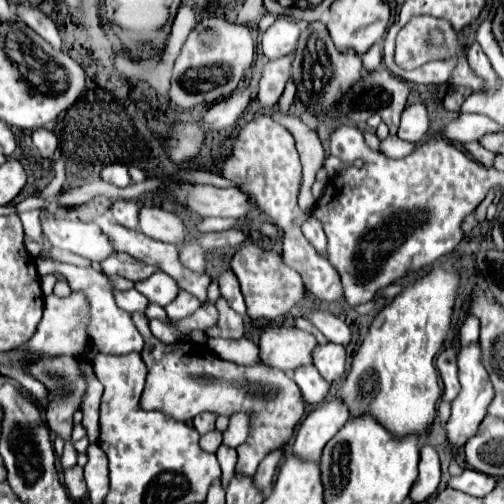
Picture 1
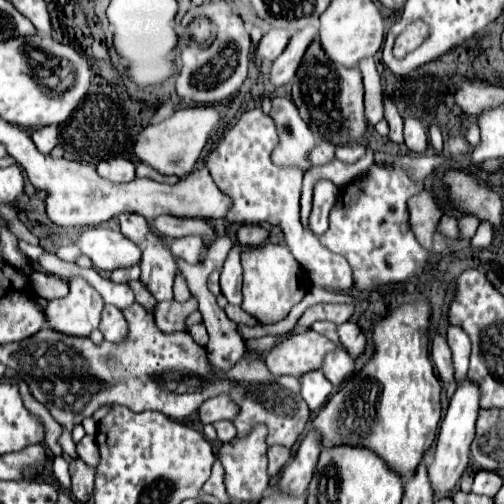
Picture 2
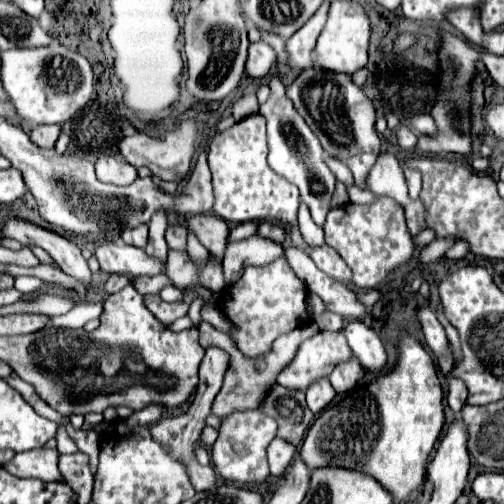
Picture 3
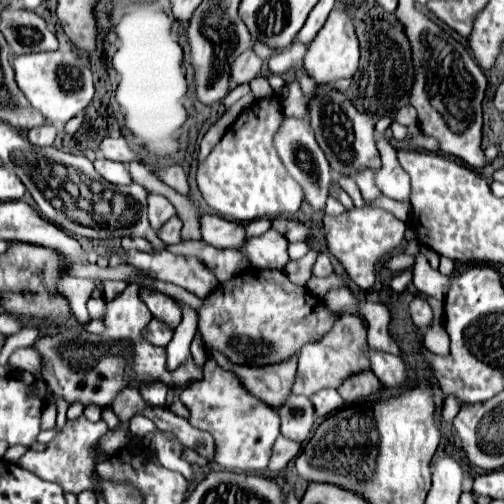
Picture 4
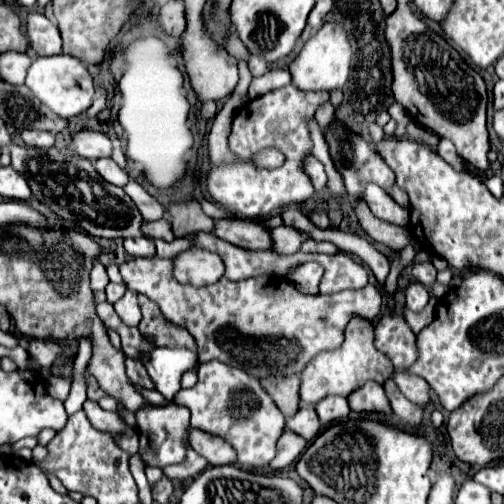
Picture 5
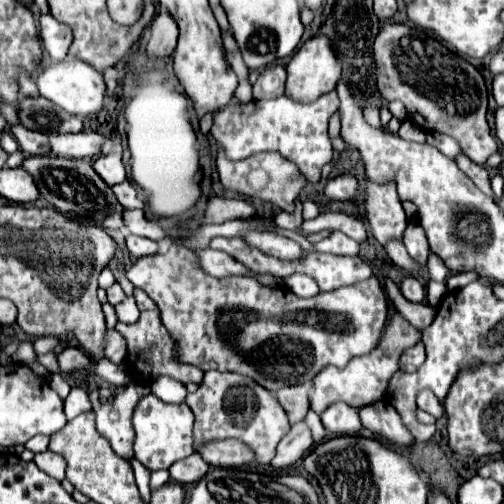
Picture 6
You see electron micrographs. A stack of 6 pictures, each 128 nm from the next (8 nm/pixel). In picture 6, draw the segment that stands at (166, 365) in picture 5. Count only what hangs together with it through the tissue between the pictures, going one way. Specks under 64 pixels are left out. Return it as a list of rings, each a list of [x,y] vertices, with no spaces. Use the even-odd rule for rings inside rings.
[[[158,376],[154,382],[152,382],[152,394],[156,394],[160,400],[164,402],[170,402],[170,404],[178,404],[178,402],[184,402],[184,396],[186,396],[186,388],[182,382],[174,380],[172,376]]]

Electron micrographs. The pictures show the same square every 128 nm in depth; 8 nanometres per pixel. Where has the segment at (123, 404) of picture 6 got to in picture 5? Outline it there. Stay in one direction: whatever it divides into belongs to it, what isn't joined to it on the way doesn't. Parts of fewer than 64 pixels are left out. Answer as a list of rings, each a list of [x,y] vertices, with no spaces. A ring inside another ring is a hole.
[[[86,400],[84,402],[84,412],[86,412],[86,416],[88,416],[88,420],[92,422],[94,428],[106,430],[112,436],[116,436],[118,442],[124,442],[124,450],[130,456],[138,452],[138,432],[132,430],[126,422],[122,422],[118,414],[102,410],[98,406],[98,402],[92,402],[92,400]]]

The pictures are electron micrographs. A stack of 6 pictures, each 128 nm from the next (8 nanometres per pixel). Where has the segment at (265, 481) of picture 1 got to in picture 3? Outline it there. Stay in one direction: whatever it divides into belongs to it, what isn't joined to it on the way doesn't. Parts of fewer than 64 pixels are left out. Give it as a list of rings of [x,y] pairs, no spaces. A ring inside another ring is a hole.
[[[274,438],[268,446],[268,462],[270,462],[270,474],[272,476],[280,476],[286,466],[292,462],[296,454],[296,448],[280,438]]]

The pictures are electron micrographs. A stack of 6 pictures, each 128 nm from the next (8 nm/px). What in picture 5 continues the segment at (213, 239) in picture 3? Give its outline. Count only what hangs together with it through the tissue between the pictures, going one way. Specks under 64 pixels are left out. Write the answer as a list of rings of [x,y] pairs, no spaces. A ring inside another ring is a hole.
[[[220,218],[214,222],[214,234],[246,250],[268,250],[268,228],[254,220]]]

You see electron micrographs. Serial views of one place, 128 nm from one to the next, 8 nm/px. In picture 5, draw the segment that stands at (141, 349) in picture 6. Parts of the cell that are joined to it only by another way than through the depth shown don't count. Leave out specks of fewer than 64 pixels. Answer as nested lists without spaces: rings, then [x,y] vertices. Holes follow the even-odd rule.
[[[138,294],[138,302],[142,308],[142,322],[138,324],[138,328],[142,334],[156,338],[156,346],[184,344],[184,346],[190,346],[192,350],[196,350],[196,344],[194,344],[190,332],[182,326],[168,322],[156,302],[148,300],[144,294]]]

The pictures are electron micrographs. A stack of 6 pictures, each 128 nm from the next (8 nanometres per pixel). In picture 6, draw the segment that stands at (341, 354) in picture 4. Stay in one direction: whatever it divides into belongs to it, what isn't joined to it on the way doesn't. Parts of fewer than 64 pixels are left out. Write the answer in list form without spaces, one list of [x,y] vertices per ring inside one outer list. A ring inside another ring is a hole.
[[[399,313],[394,314],[392,319],[387,323],[380,336],[378,346],[364,356],[356,356],[352,358],[344,368],[336,368],[336,366],[326,366],[322,368],[312,384],[314,390],[310,394],[310,408],[314,412],[322,412],[328,404],[332,404],[334,400],[346,402],[352,408],[360,408],[364,404],[370,404],[372,400],[382,400],[386,396],[386,388],[388,388],[388,380],[390,376],[398,370],[398,358],[402,354],[402,350],[410,348],[412,344],[416,344],[420,340],[420,330],[416,330],[408,320],[404,320]]]

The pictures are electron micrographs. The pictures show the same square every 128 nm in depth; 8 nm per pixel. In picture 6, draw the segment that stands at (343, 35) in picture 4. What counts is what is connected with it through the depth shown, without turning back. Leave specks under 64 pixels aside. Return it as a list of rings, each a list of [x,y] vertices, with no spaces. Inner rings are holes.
[[[316,34],[306,40],[300,50],[292,56],[286,66],[288,80],[286,80],[286,94],[296,102],[312,102],[326,92],[332,92],[342,78],[342,62],[338,60],[332,42],[326,34]]]

